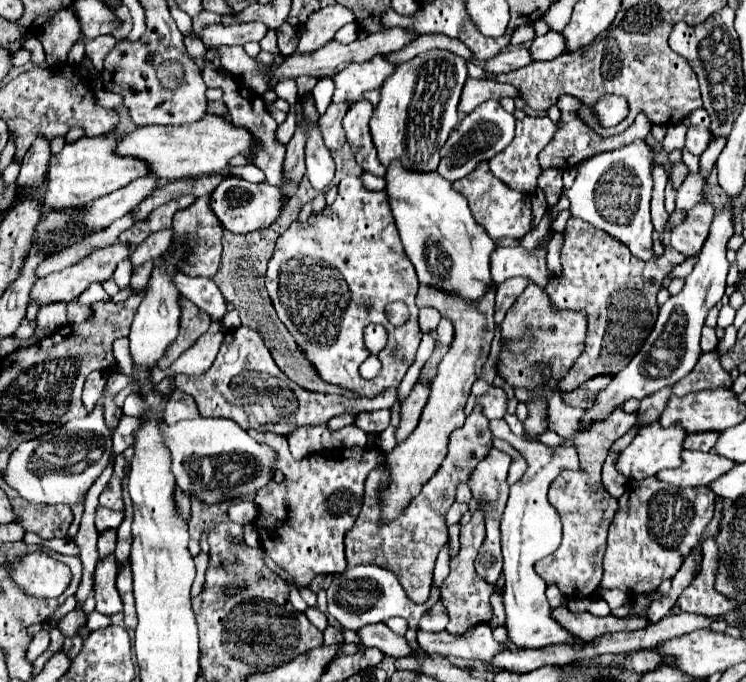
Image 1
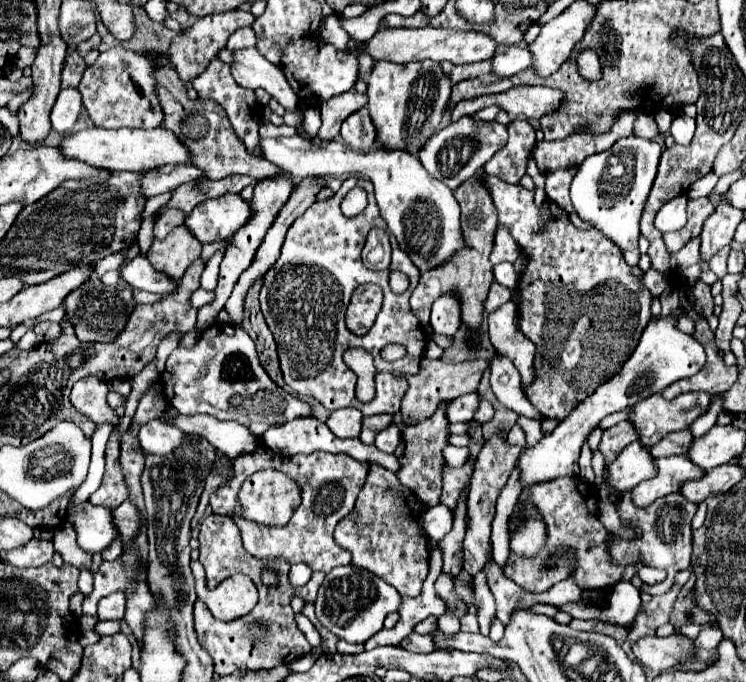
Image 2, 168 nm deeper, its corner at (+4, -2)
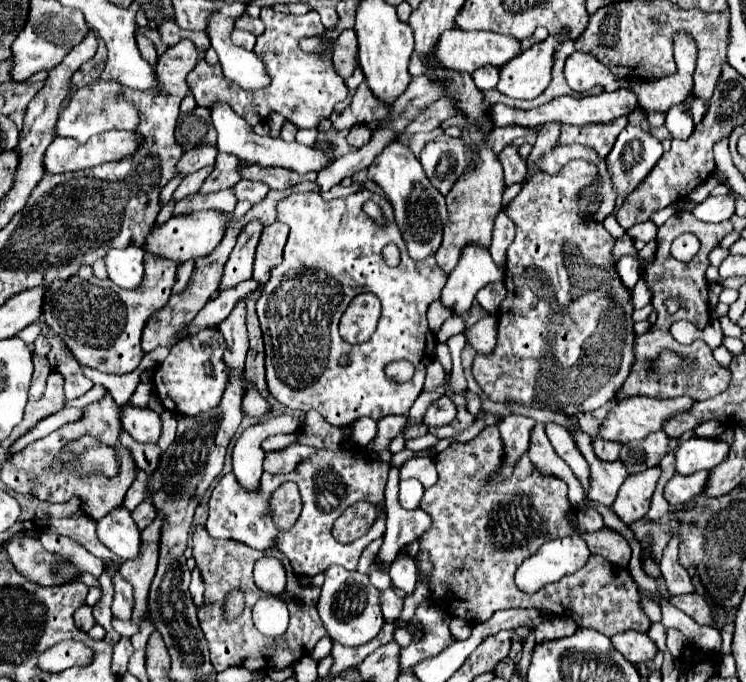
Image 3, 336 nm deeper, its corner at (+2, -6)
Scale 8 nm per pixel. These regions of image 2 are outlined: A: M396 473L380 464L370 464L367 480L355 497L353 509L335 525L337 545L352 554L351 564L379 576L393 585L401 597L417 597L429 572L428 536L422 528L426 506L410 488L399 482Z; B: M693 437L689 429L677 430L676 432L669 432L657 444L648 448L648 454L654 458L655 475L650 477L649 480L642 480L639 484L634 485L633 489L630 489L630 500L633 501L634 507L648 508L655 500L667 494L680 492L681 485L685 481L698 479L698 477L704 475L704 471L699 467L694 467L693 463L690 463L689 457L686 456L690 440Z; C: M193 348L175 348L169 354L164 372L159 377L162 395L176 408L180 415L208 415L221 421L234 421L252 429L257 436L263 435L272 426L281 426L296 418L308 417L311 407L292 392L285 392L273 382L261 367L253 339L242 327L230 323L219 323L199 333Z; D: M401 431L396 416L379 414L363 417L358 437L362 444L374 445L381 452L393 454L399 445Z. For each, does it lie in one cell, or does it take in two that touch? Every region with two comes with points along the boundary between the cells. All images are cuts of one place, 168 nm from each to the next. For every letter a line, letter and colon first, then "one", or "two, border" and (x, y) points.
A: one
B: two, border (685, 455), (666, 455), (654, 459)
C: one
D: two, border (396, 421), (388, 425), (375, 437), (374, 444)

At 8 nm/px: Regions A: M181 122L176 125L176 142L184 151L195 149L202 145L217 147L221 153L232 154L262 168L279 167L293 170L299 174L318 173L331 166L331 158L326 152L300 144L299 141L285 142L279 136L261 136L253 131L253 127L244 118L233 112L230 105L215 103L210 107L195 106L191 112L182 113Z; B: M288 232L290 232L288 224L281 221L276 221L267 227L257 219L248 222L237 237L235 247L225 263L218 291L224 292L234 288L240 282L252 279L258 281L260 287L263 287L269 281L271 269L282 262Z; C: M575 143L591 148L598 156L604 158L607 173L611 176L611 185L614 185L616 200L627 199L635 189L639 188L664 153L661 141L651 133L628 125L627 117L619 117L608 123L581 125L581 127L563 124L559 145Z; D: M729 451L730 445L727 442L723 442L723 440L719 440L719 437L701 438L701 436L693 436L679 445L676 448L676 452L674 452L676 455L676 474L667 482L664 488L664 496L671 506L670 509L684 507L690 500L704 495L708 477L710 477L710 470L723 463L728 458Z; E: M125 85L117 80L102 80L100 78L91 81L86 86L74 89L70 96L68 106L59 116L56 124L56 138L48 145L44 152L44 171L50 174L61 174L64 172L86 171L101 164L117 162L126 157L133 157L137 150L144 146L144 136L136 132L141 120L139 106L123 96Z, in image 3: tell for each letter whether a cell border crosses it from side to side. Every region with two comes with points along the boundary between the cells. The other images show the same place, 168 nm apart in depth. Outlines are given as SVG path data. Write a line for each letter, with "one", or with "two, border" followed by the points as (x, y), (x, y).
A: two, border (209, 108), (211, 125), (215, 131), (216, 146)
B: two, border (263, 226), (253, 256), (252, 278)
C: two, border (627, 124), (616, 137), (612, 148), (605, 158)
D: two, border (709, 471), (703, 469), (686, 475), (676, 473)
E: two, border (135, 131), (108, 129), (91, 135), (83, 141), (78, 141), (70, 136), (56, 137)

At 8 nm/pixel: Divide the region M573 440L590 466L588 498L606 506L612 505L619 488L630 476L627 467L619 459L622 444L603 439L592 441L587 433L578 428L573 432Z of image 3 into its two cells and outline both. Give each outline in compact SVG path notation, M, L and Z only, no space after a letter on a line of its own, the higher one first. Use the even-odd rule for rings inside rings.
M575 428L573 440L576 443L576 448L583 453L583 457L585 457L590 466L588 498L606 506L612 505L613 501L616 500L617 493L619 493L619 488L630 476L627 467L620 459L614 462L600 460L595 455L595 451L592 451L590 436L582 432L581 429Z
M603 439L592 441L592 451L595 451L595 455L605 462L614 462L619 459L621 448L620 442Z

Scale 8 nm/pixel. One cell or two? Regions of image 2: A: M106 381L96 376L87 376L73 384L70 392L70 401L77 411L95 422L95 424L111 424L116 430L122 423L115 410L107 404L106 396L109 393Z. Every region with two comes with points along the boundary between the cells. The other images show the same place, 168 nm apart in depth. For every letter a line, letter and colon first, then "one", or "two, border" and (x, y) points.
A: one

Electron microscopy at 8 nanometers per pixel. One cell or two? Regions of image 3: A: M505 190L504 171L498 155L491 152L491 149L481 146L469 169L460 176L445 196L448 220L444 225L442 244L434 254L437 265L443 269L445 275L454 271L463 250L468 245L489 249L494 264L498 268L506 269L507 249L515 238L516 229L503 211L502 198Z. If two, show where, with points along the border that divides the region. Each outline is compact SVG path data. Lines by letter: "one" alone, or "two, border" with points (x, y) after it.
A: two, border (502, 211), (494, 218), (491, 243), (488, 248)

